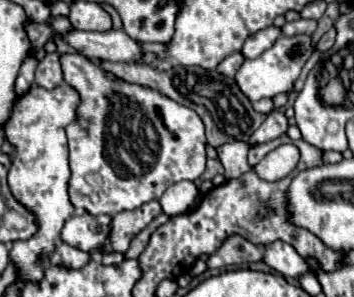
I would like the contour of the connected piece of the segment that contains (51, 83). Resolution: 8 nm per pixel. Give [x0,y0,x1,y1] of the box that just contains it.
[35,52,63,90]

